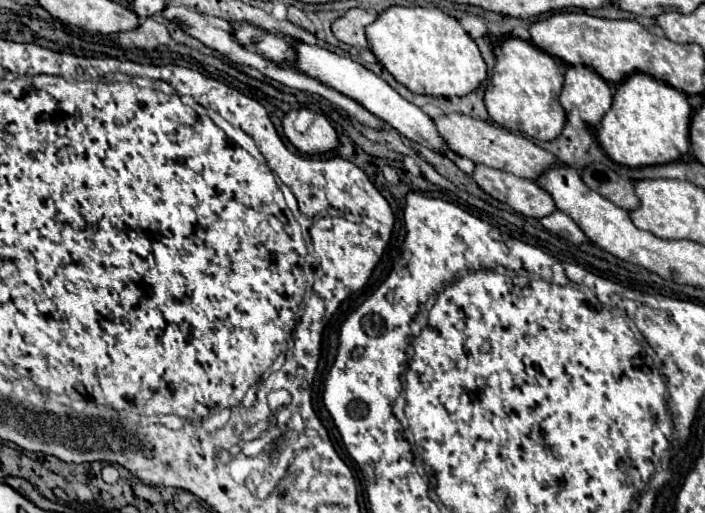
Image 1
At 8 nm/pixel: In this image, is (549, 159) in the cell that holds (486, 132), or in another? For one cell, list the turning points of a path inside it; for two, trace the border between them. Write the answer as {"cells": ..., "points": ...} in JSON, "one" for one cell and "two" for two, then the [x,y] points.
{"cells":"one","points":[[517,143]]}

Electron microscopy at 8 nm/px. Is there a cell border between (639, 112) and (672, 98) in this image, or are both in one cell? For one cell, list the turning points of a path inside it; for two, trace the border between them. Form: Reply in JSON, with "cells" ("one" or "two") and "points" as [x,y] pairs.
{"cells":"one","points":[[666,113],[670,99]]}

